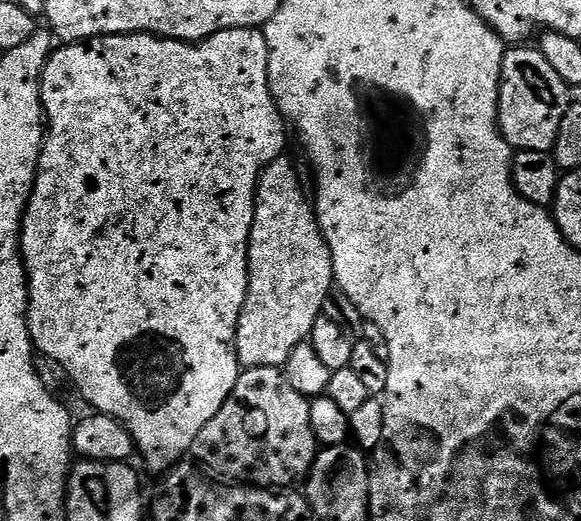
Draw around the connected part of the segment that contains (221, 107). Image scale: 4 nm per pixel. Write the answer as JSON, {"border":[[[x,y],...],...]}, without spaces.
{"border":[[[235,27],[220,31],[208,39],[201,39],[198,43],[181,43],[179,39],[162,39],[147,33],[133,33],[130,35],[102,35],[99,39],[89,39],[78,43],[60,45],[53,50],[48,58],[47,65],[40,78],[40,99],[44,102],[46,116],[46,138],[44,150],[40,152],[40,169],[36,173],[36,188],[24,211],[24,224],[20,230],[20,253],[24,257],[24,268],[28,274],[28,332],[32,338],[32,346],[37,352],[41,351],[44,359],[53,358],[62,363],[71,382],[76,382],[80,395],[89,403],[93,412],[114,417],[132,435],[132,441],[138,455],[144,458],[144,463],[152,471],[167,473],[181,462],[184,454],[192,451],[194,441],[210,421],[226,405],[231,397],[234,385],[238,381],[242,370],[240,359],[236,355],[236,326],[240,320],[240,310],[248,296],[248,242],[252,232],[252,222],[256,212],[256,187],[260,183],[260,175],[274,162],[285,154],[284,146],[288,143],[288,135],[284,132],[286,120],[276,107],[274,97],[270,93],[268,84],[268,46],[263,30],[255,27]]]}

